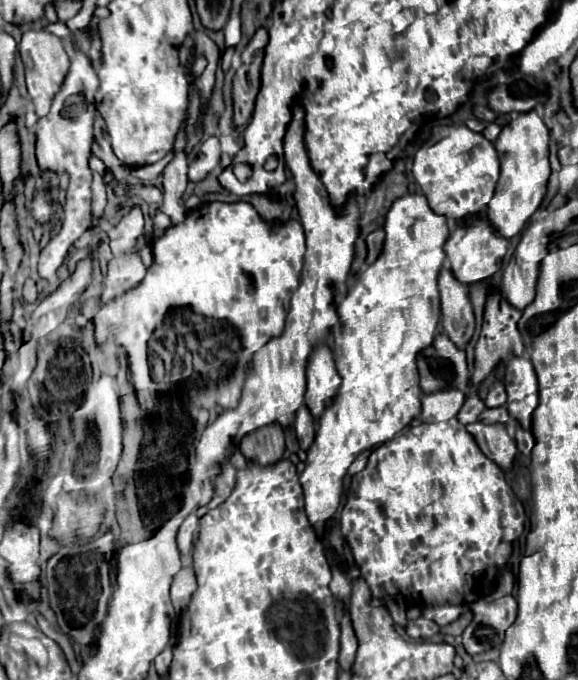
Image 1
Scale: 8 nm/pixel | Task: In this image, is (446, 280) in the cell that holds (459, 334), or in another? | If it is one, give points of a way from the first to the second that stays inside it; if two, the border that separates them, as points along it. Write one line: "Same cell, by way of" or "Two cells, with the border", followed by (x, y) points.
Same cell, by way of (456, 299)

